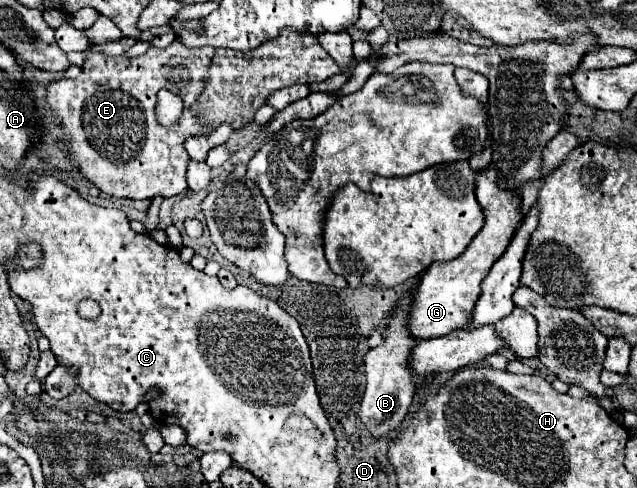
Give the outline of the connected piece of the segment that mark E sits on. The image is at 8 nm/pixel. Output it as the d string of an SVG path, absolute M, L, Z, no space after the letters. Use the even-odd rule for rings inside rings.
M176 39L170 47L150 47L136 59L126 59L124 55L110 57L96 51L86 53L88 59L78 79L60 79L48 85L48 105L60 117L64 133L70 135L70 157L80 165L82 175L88 177L100 191L124 199L154 199L156 195L172 197L186 191L186 167L190 157L184 149L184 141L190 135L212 133L212 129L204 129L204 121L192 117L190 107L204 89L202 75L210 67L214 47L190 49ZM162 87L180 95L184 103L184 113L174 127L162 127L156 119L156 97Z

